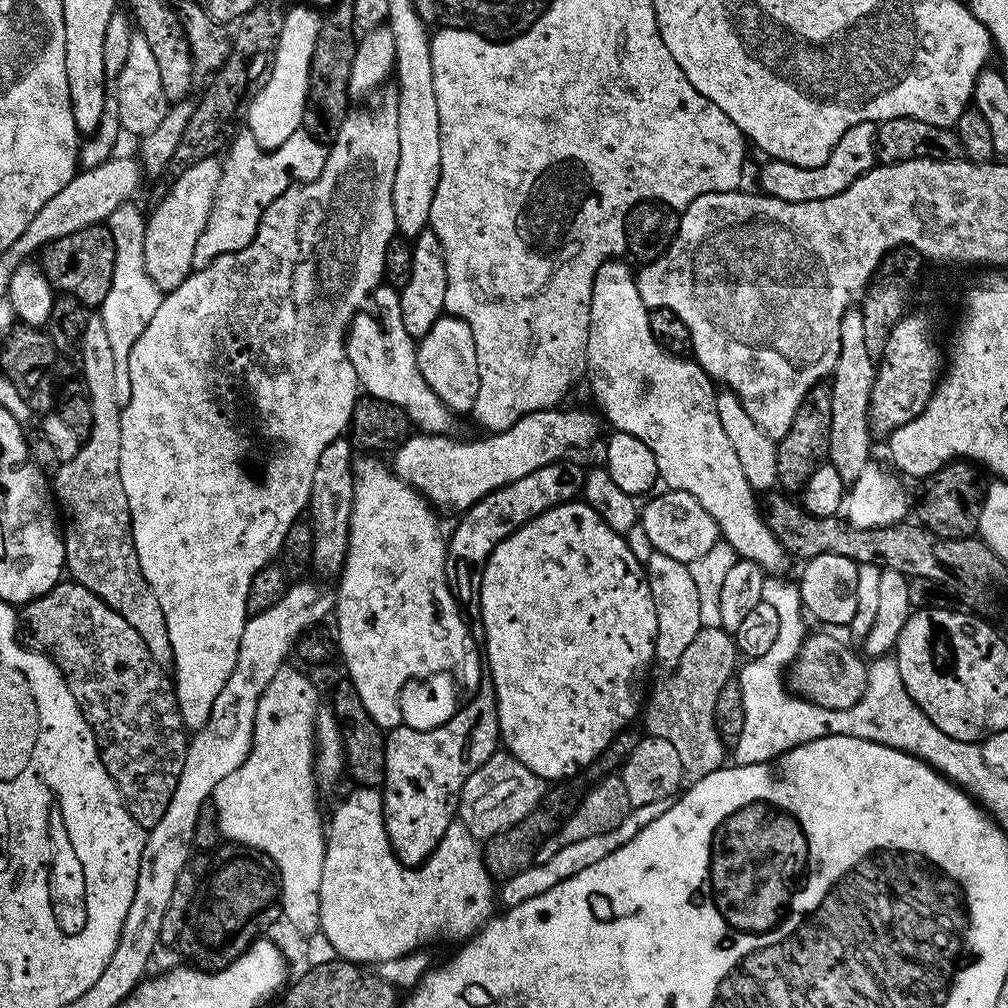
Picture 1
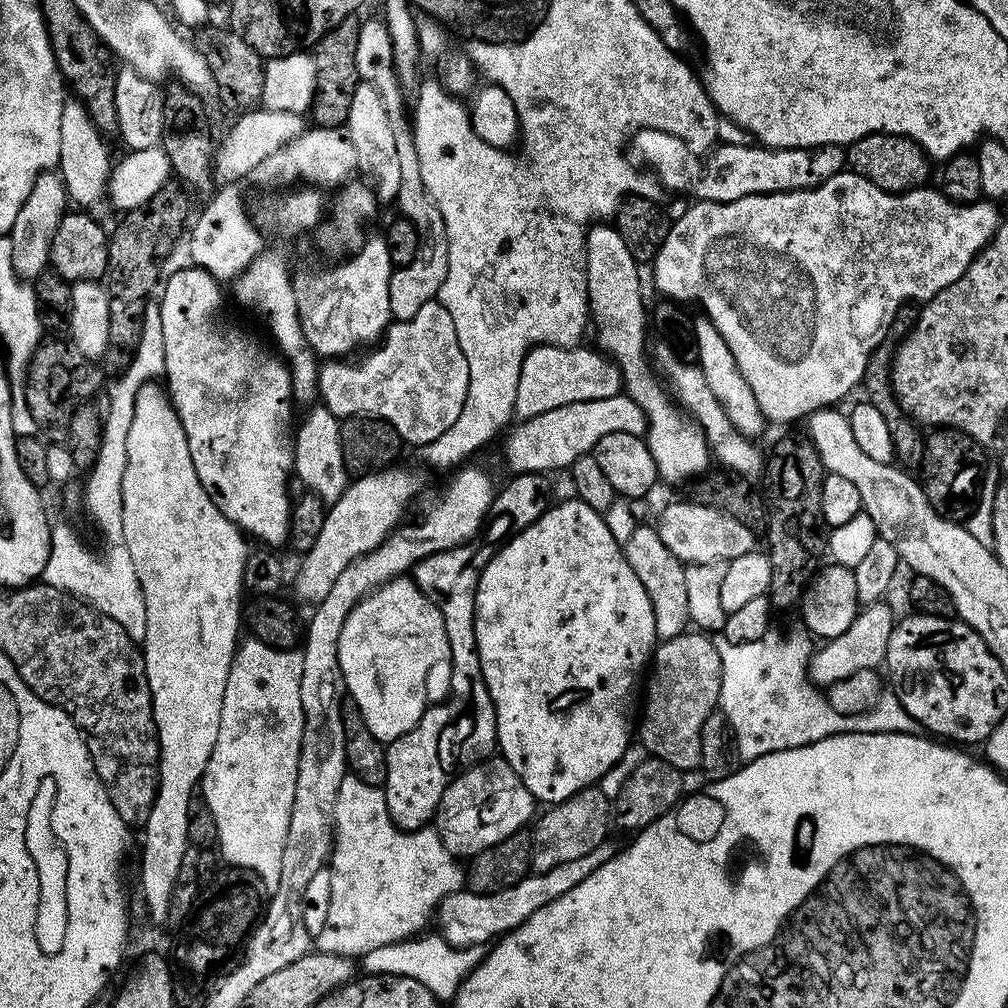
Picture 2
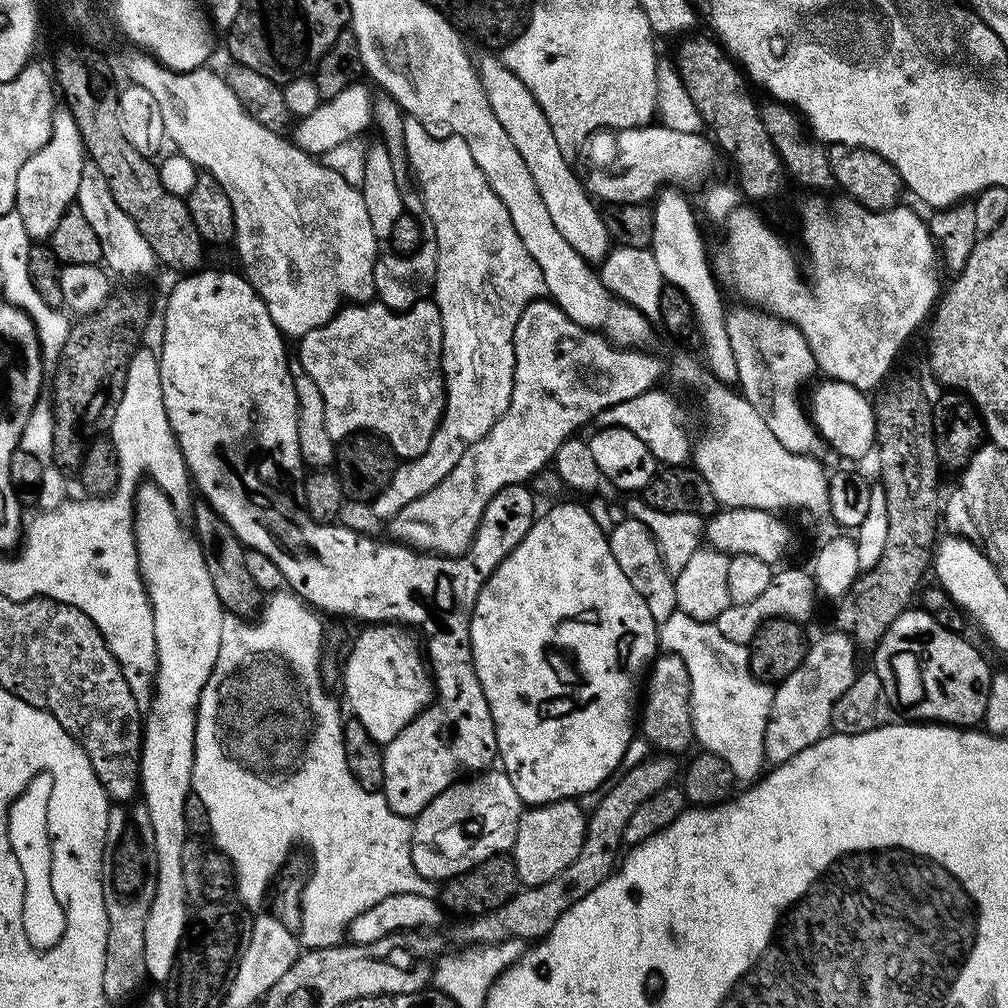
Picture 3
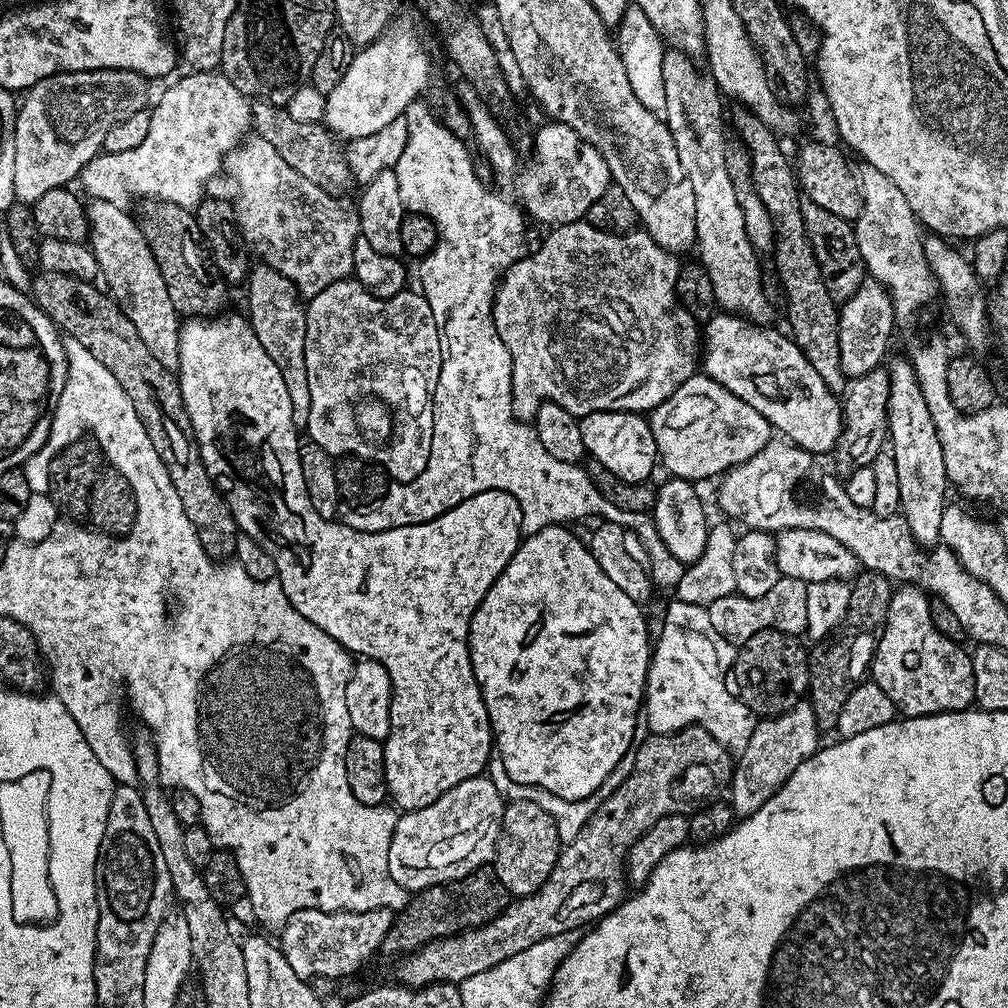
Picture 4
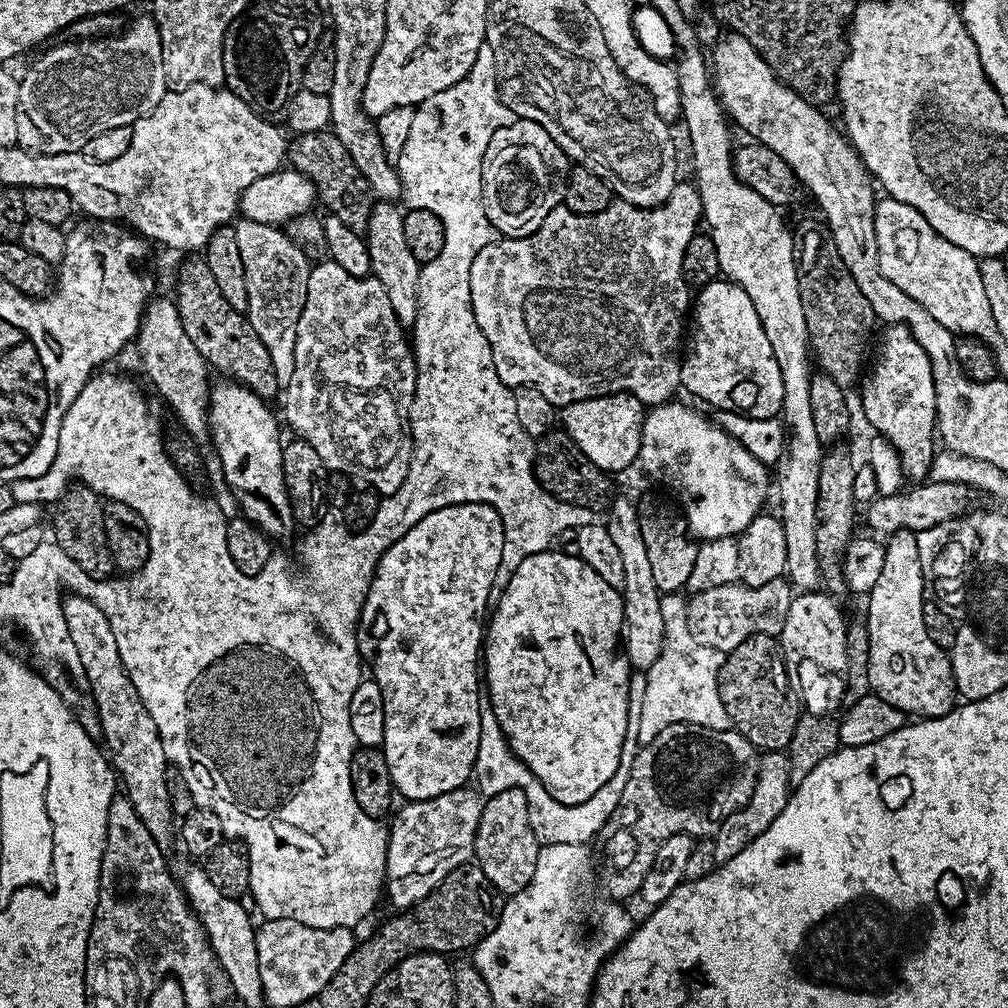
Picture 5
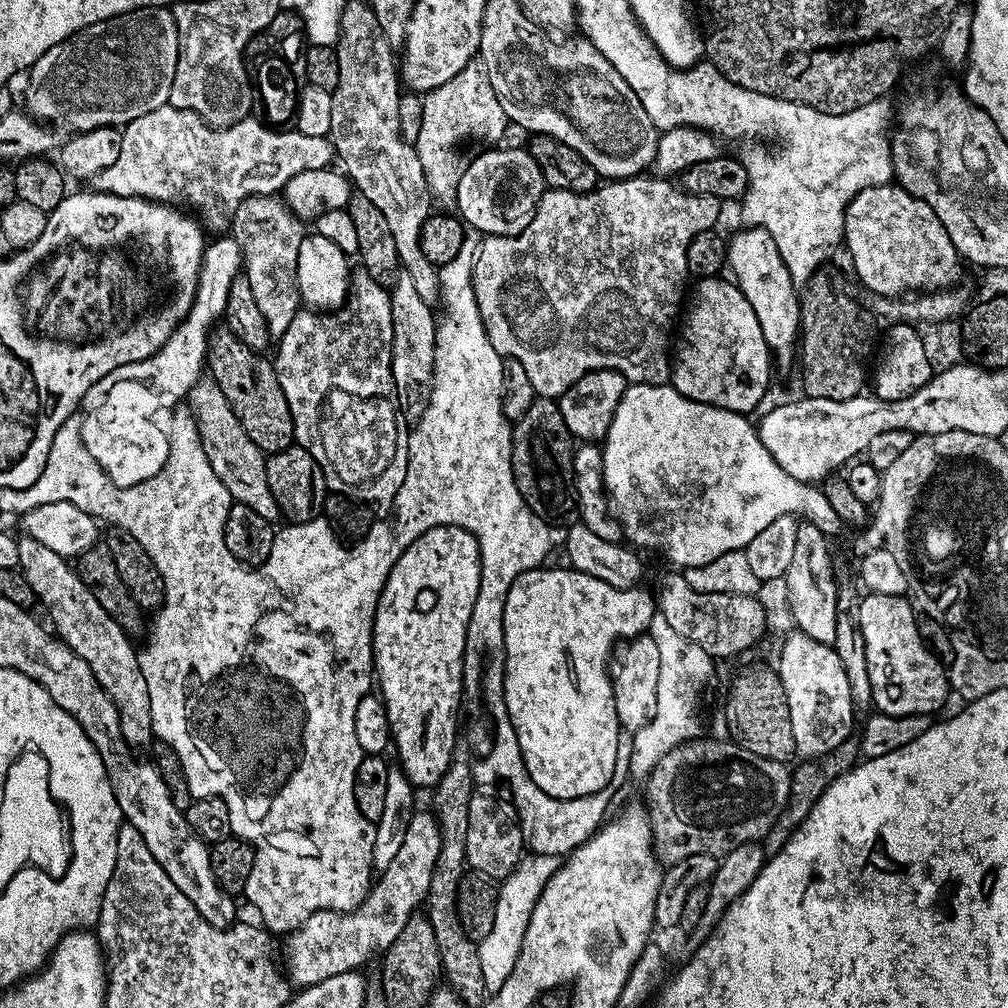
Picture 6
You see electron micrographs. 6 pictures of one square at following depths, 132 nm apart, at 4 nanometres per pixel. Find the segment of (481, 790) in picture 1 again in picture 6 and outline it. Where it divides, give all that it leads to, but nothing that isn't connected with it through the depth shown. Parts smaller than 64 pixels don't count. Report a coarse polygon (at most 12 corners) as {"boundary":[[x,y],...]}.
{"boundary":[[413,812],[390,870],[361,906],[315,912],[287,937],[286,972],[307,986],[363,969],[417,915],[440,832]]}

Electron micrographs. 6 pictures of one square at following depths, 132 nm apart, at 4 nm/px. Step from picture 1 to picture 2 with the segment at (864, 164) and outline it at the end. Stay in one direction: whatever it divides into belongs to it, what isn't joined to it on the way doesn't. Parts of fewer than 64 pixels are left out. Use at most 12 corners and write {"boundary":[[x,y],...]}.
{"boundary":[[635,133],[665,189],[696,200],[817,188],[846,168],[838,144],[724,142],[705,164],[675,136]]}

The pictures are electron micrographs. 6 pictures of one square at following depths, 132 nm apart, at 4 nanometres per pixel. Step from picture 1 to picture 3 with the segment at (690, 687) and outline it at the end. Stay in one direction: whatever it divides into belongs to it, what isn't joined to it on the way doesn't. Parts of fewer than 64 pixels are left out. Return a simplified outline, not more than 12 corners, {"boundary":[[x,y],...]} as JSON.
{"boundary":[[660,654],[642,696],[643,739],[664,754],[693,743],[690,674]]}

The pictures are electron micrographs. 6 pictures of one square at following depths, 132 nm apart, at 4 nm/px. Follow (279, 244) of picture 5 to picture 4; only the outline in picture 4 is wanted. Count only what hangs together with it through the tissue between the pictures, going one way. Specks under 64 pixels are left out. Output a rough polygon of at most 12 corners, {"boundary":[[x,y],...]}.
{"boundary":[[278,270],[249,271],[252,328],[307,425],[305,301]]}

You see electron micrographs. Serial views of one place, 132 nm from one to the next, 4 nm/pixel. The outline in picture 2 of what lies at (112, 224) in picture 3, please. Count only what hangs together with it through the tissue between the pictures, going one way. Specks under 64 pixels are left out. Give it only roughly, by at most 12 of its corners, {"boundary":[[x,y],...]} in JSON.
{"boundary":[[79,98],[62,110],[69,201],[105,199],[114,160]]}

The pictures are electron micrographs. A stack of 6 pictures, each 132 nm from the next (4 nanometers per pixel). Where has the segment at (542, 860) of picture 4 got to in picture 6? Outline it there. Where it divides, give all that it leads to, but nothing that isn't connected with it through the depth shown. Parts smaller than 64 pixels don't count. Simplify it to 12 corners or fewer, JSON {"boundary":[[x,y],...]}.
{"boundary":[[492,790],[469,802],[465,858],[501,882],[526,845],[516,809]]}

